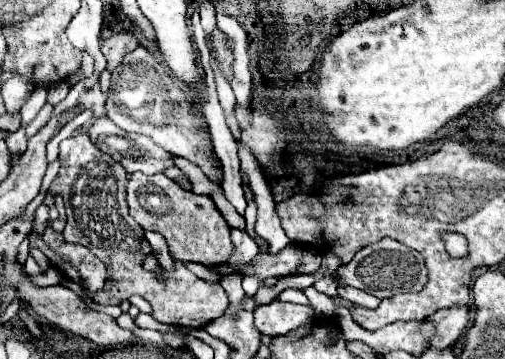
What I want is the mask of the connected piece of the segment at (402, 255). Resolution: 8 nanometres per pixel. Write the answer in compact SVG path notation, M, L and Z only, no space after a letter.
M383 238L381 242L375 242L373 246L361 248L353 256L351 262L341 264L335 270L335 278L343 284L359 288L377 298L389 298L393 294L423 290L423 286L427 284L427 268L425 268L425 260L421 258L419 252L403 246L401 242L397 242L393 238Z

